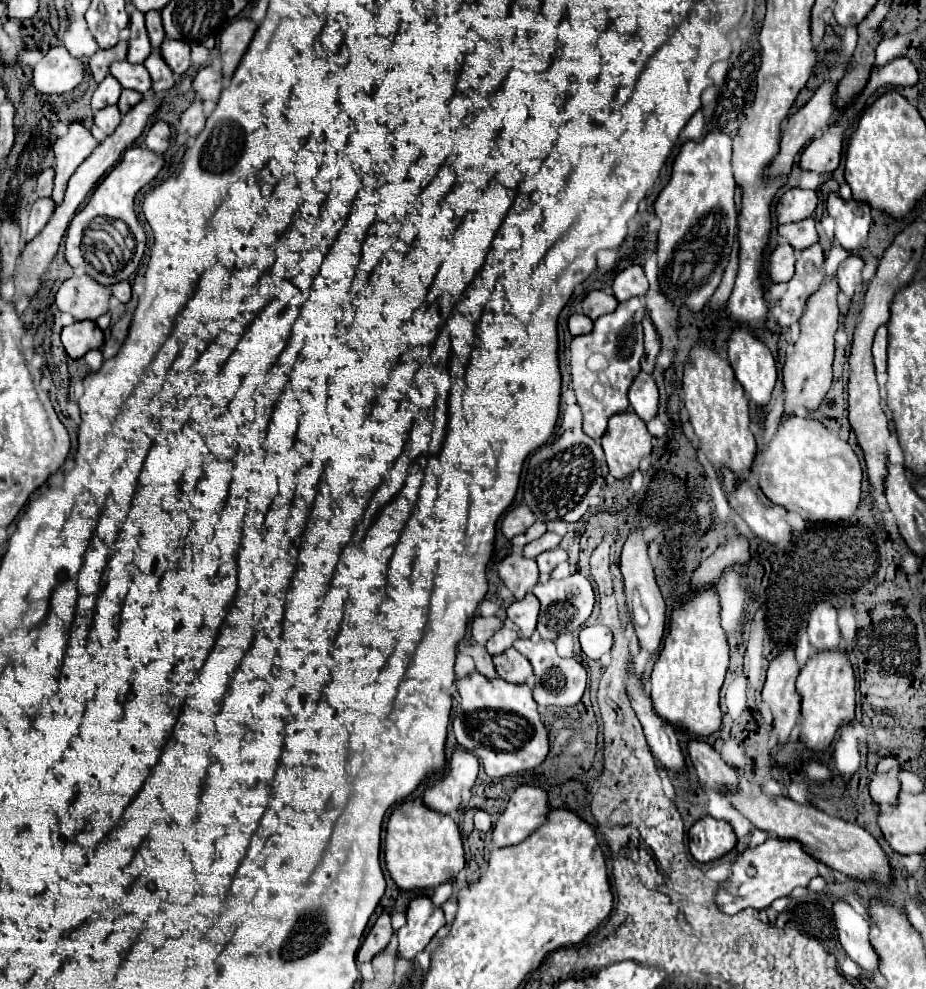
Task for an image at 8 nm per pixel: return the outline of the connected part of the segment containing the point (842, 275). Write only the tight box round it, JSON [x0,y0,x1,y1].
[838,254,864,298]

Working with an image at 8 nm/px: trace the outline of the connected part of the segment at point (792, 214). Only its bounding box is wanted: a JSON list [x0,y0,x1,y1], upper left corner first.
[776,188,818,224]

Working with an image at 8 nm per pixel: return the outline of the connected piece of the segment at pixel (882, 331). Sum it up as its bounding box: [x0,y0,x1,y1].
[872,326,888,374]

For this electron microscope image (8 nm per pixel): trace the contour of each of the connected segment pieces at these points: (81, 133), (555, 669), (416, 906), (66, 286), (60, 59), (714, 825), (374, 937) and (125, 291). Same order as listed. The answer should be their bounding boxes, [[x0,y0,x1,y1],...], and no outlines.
[[52,122,100,204],[514,638,586,706],[398,896,442,960],[56,274,110,320],[32,46,82,94],[688,816,736,862],[356,914,394,964],[110,282,132,304]]

